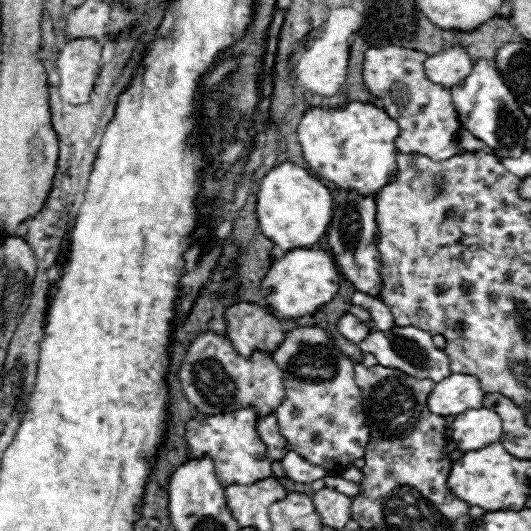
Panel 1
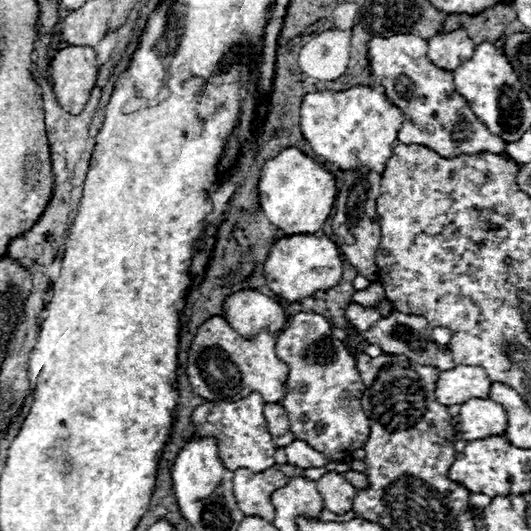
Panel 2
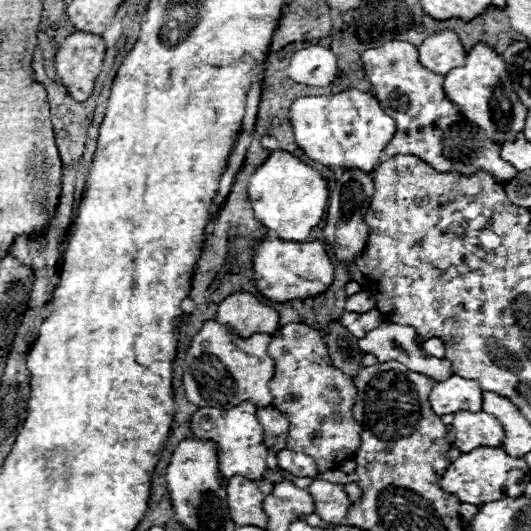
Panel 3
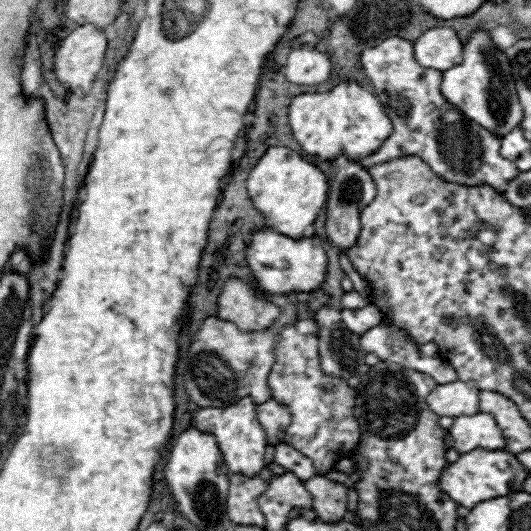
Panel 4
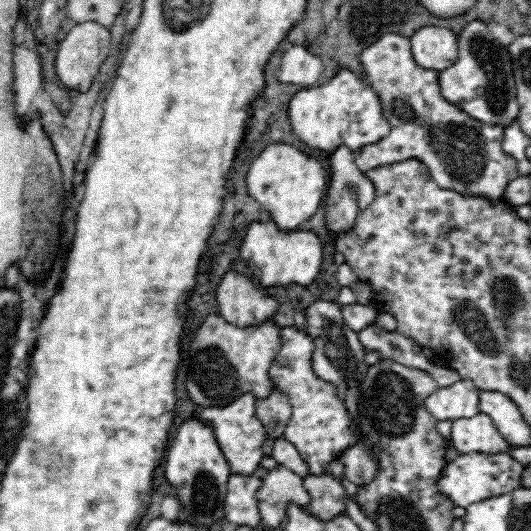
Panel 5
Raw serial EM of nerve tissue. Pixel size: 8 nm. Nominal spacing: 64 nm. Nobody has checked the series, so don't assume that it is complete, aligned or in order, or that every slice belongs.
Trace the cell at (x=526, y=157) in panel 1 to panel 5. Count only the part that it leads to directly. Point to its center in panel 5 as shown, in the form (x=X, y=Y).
(x=515, y=142)

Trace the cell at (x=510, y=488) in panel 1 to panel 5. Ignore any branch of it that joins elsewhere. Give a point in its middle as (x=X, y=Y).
(x=471, y=479)

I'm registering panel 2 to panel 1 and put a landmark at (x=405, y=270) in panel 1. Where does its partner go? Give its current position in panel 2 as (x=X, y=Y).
(x=411, y=260)

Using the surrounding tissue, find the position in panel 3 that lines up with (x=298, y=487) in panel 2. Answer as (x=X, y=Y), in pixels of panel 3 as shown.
(x=292, y=497)

